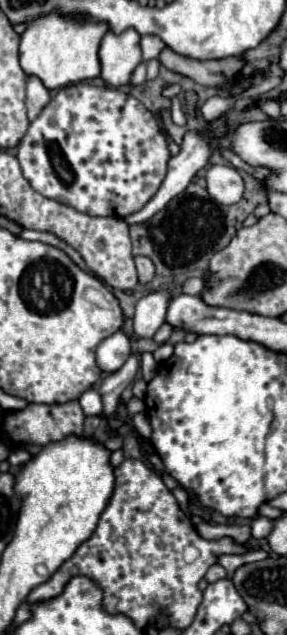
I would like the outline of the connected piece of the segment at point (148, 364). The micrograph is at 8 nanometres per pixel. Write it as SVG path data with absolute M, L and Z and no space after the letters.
M142 353L142 379L150 381L156 375L156 361L152 353Z

